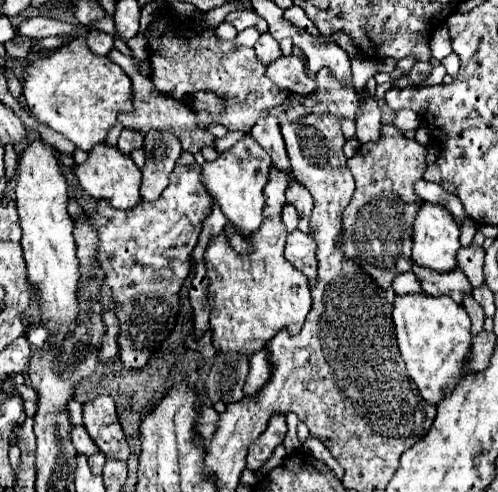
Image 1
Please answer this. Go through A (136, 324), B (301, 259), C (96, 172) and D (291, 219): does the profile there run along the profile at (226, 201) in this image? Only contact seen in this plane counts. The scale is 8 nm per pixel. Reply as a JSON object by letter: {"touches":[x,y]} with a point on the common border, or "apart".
{"A":{"touches":[203,185]},"B":"apart","C":"apart","D":"apart"}

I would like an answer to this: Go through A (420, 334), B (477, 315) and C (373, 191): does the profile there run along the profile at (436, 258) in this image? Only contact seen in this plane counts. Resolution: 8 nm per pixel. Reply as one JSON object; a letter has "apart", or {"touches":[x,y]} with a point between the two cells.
{"A":"apart","B":"apart","C":{"touches":[412,230]}}

